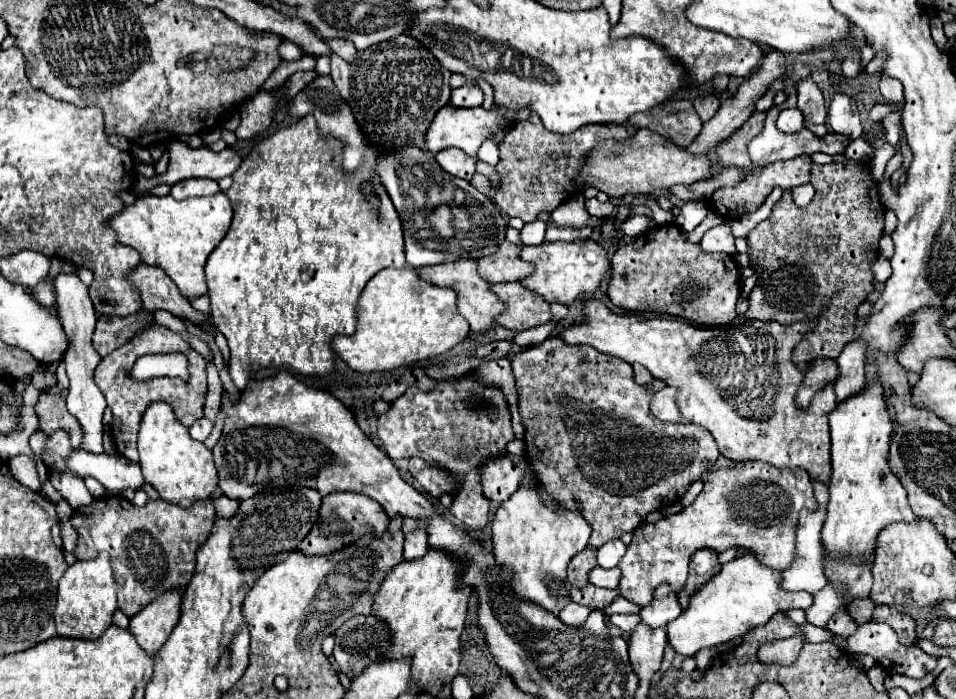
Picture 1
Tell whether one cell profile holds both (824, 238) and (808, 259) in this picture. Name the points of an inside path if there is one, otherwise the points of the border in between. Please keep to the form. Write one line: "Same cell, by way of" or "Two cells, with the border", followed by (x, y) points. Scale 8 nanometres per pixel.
Same cell, by way of (817, 249)

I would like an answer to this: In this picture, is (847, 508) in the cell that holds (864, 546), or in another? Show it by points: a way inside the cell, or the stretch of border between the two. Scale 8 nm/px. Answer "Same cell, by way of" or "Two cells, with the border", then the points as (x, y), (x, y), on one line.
Same cell, by way of (857, 527)

